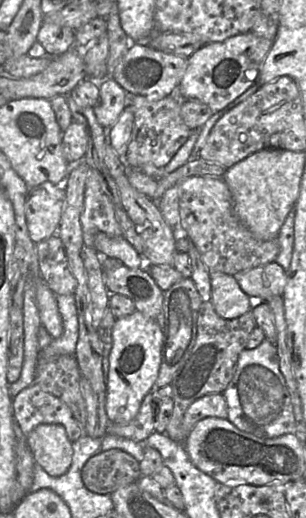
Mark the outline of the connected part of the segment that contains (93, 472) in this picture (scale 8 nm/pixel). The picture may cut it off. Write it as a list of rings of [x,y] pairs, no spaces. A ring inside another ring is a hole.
[[[117,448],[90,457],[81,471],[83,484],[89,491],[109,495],[136,482],[141,475],[139,461]]]

